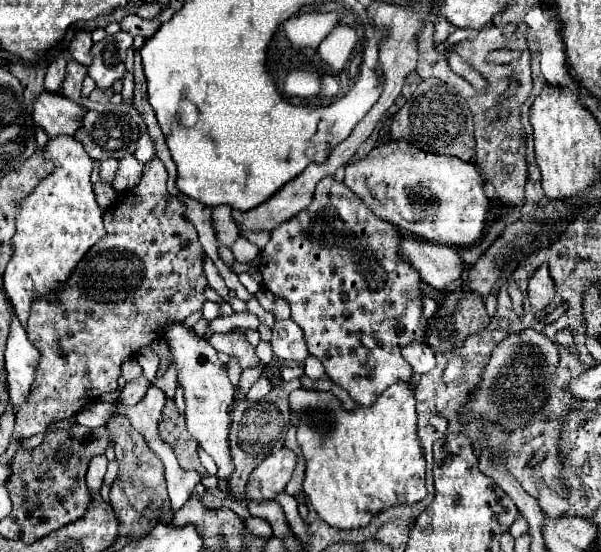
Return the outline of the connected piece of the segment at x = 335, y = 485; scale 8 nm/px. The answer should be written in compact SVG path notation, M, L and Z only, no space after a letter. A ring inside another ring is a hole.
M408 383L390 385L374 405L356 407L356 411L348 413L342 409L340 401L332 393L296 389L290 393L290 409L298 417L298 445L306 459L304 483L302 489L308 495L314 511L336 529L360 529L366 527L380 511L398 505L414 505L424 501L426 485L424 485L424 453L420 449L416 437L416 399L414 389ZM314 415L330 417L328 431L318 431L312 423Z

